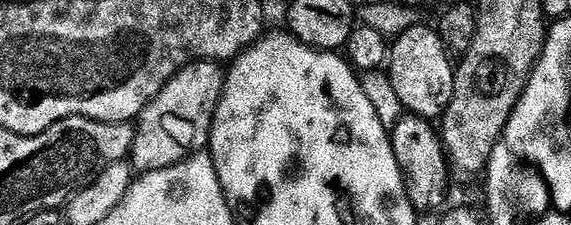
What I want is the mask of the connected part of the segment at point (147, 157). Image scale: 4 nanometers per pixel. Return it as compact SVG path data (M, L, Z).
M192 61L182 67L159 92L151 98L137 118L139 128L135 131L135 140L131 143L130 162L139 173L154 171L156 167L166 167L174 163L175 143L179 147L195 149L199 142L211 134L211 123L215 119L215 106L219 103L219 94L223 91L224 76L220 64L215 61Z

